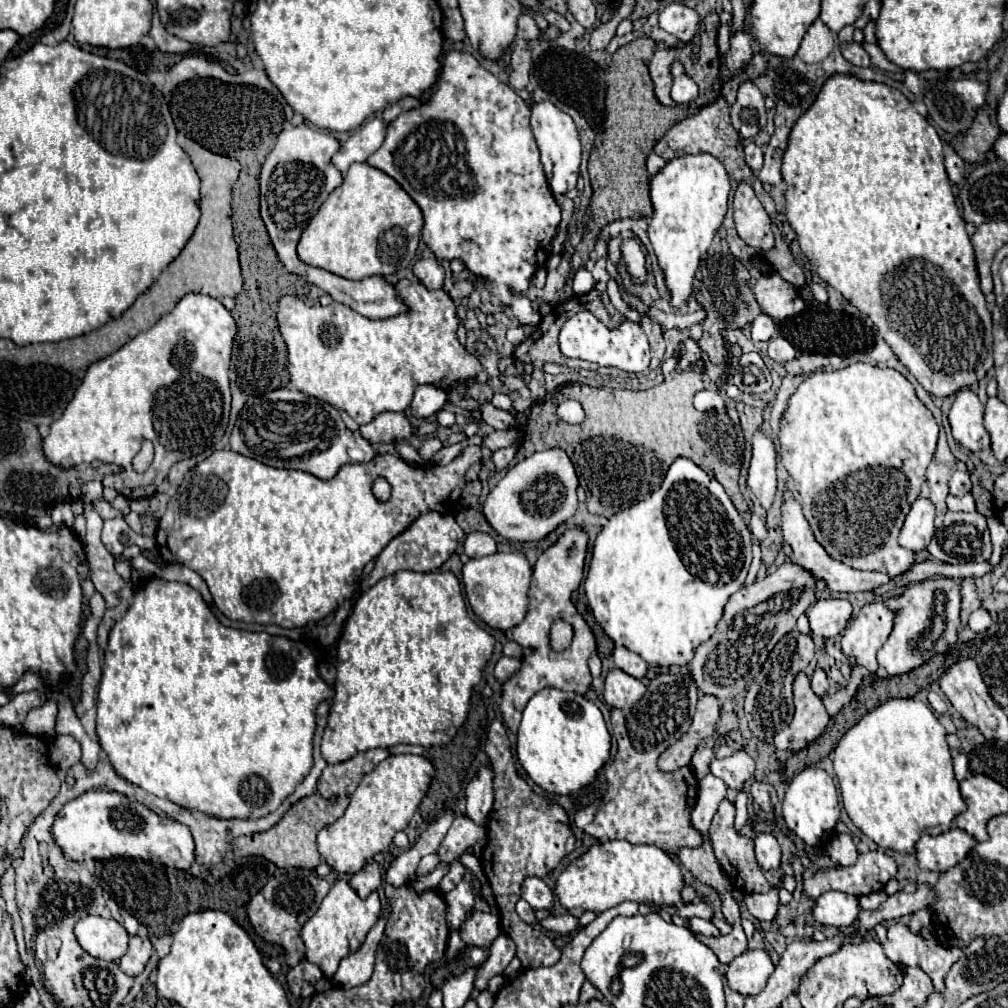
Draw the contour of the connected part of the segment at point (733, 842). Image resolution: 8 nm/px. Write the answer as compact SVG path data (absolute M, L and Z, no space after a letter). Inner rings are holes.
M722 800L718 812L712 818L712 826L710 826L710 840L712 840L712 848L716 854L716 860L720 864L720 868L724 870L724 874L730 878L730 882L742 890L744 894L754 894L754 892L768 892L770 884L766 882L762 870L756 864L754 858L754 840L748 836L742 836L734 830L734 804L730 800Z

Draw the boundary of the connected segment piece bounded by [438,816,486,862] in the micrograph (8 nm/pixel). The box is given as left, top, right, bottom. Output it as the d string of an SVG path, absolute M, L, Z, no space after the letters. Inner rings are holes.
M458 816L454 818L452 826L446 832L444 842L440 844L440 860L456 860L456 856L460 856L460 852L464 852L464 848L472 848L482 836L486 834L486 828L482 824L472 822L466 816Z

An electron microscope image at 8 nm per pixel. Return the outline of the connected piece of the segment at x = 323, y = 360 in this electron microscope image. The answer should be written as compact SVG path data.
M408 278L398 280L394 288L402 302L412 302L412 312L384 320L366 318L340 302L332 302L330 306L306 306L296 296L282 296L278 326L288 346L290 384L308 396L346 410L358 424L366 424L376 412L404 412L420 384L434 384L446 392L460 380L476 378L482 372L482 364L474 354L466 352L456 338L458 314L452 298L444 290L426 290L420 282L410 282Z

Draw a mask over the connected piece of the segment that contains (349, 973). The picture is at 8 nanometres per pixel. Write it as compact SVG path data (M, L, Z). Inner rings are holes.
M382 914L378 924L368 932L364 944L360 946L360 950L356 950L354 954L346 956L336 974L332 976L332 980L342 986L342 988L354 988L354 986L360 986L364 982L370 980L372 972L374 972L374 952L376 952L376 946L384 934L384 926L386 926L386 918L388 914Z

